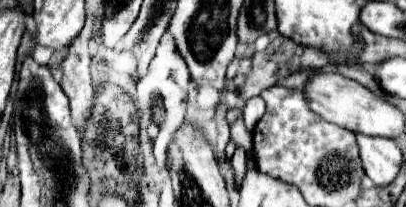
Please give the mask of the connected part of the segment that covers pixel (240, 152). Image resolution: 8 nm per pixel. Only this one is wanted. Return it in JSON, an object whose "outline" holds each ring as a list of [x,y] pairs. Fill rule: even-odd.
{"outline":[[[236,147],[234,155],[232,155],[232,167],[236,171],[237,185],[241,188],[244,180],[244,167],[246,167],[246,151],[242,147]]]}

